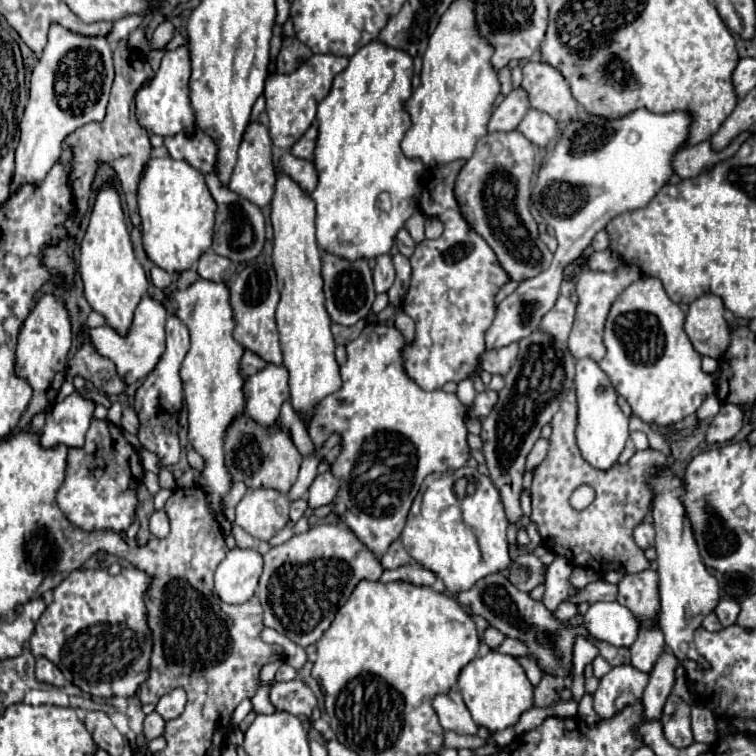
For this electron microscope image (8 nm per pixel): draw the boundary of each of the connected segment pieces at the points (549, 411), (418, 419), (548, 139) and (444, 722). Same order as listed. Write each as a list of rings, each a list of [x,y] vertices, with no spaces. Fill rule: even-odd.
[[[534,341],[534,343],[518,343],[518,359],[510,373],[504,377],[504,389],[498,393],[498,403],[490,411],[486,419],[482,419],[482,455],[486,459],[486,467],[494,487],[502,497],[502,505],[506,511],[508,523],[518,525],[522,519],[520,493],[522,493],[522,477],[526,471],[526,457],[532,451],[534,443],[540,439],[540,431],[550,423],[554,413],[558,411],[562,399],[566,399],[568,391],[574,385],[574,365],[576,359],[568,353],[566,343],[554,347],[552,341]]]
[[[368,323],[358,339],[346,345],[348,361],[344,367],[340,367],[344,385],[330,397],[326,397],[316,407],[314,417],[306,423],[306,429],[316,449],[322,447],[330,433],[338,433],[342,437],[344,449],[332,467],[332,473],[340,479],[340,491],[336,495],[334,511],[342,515],[344,523],[370,551],[374,551],[374,555],[378,555],[378,559],[388,551],[390,543],[400,537],[410,505],[424,477],[434,471],[456,471],[466,465],[470,457],[470,449],[466,443],[468,431],[464,421],[468,415],[468,407],[458,401],[456,393],[428,393],[420,389],[404,373],[404,363],[400,357],[402,347],[404,339],[396,327]]]
[[[530,109],[522,123],[516,127],[526,139],[530,139],[532,143],[540,145],[540,147],[546,147],[546,149],[552,149],[552,143],[556,141],[558,137],[558,129],[556,129],[556,121],[542,113],[542,111],[534,111]]]
[[[450,689],[446,695],[436,695],[434,697],[434,709],[438,713],[440,725],[446,731],[454,731],[458,735],[476,735],[478,725],[472,721],[468,707],[464,705],[460,691]]]

